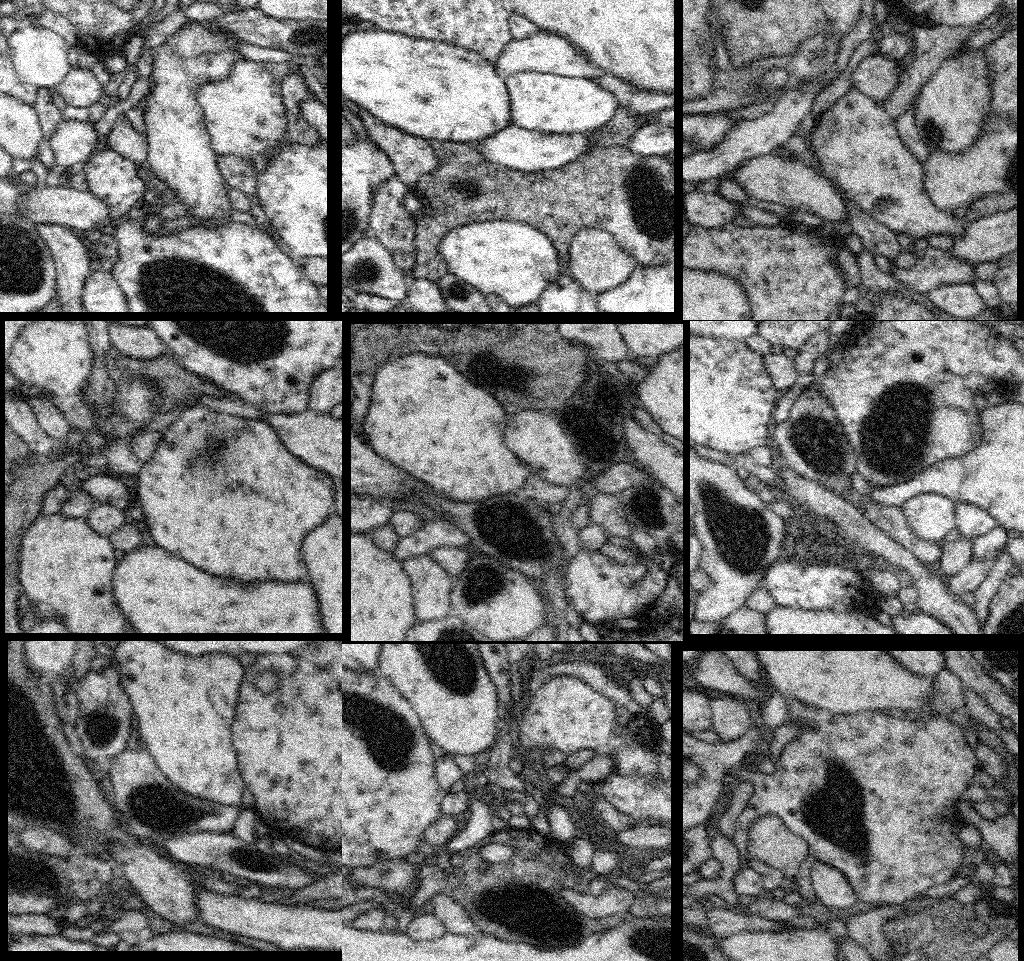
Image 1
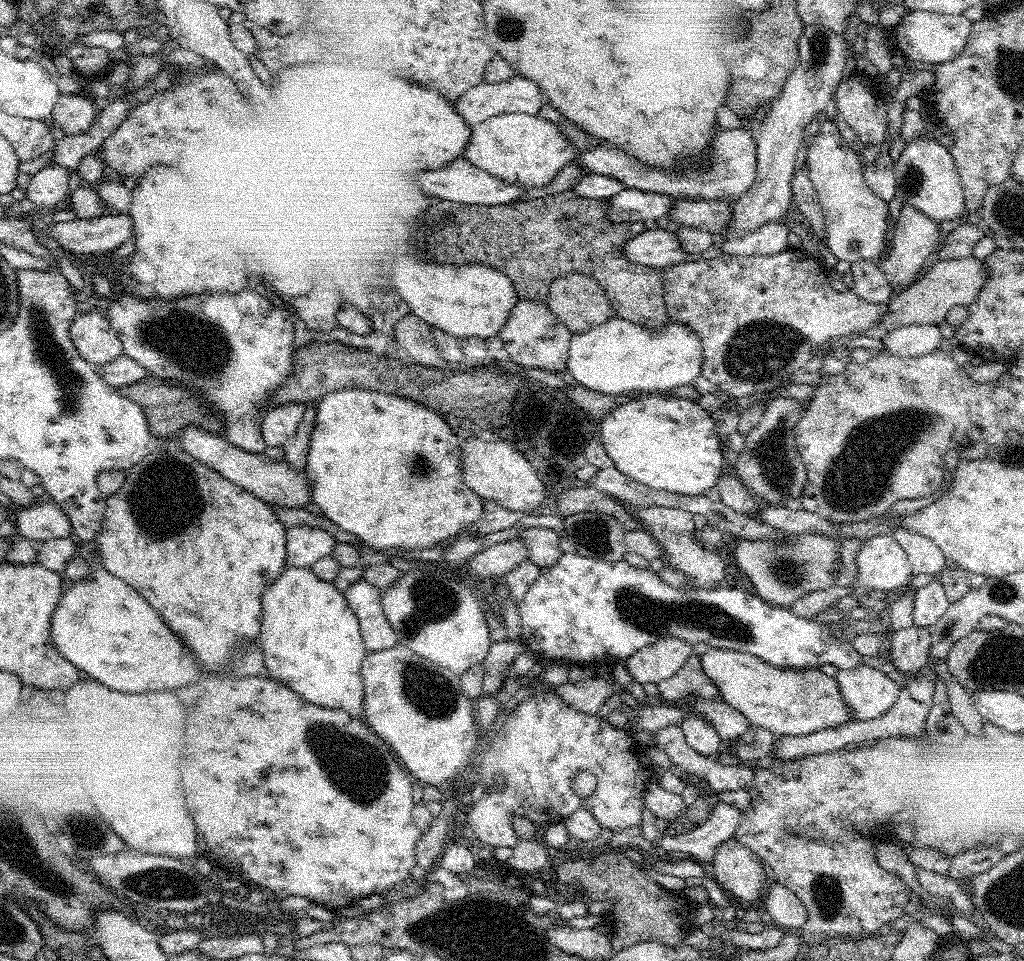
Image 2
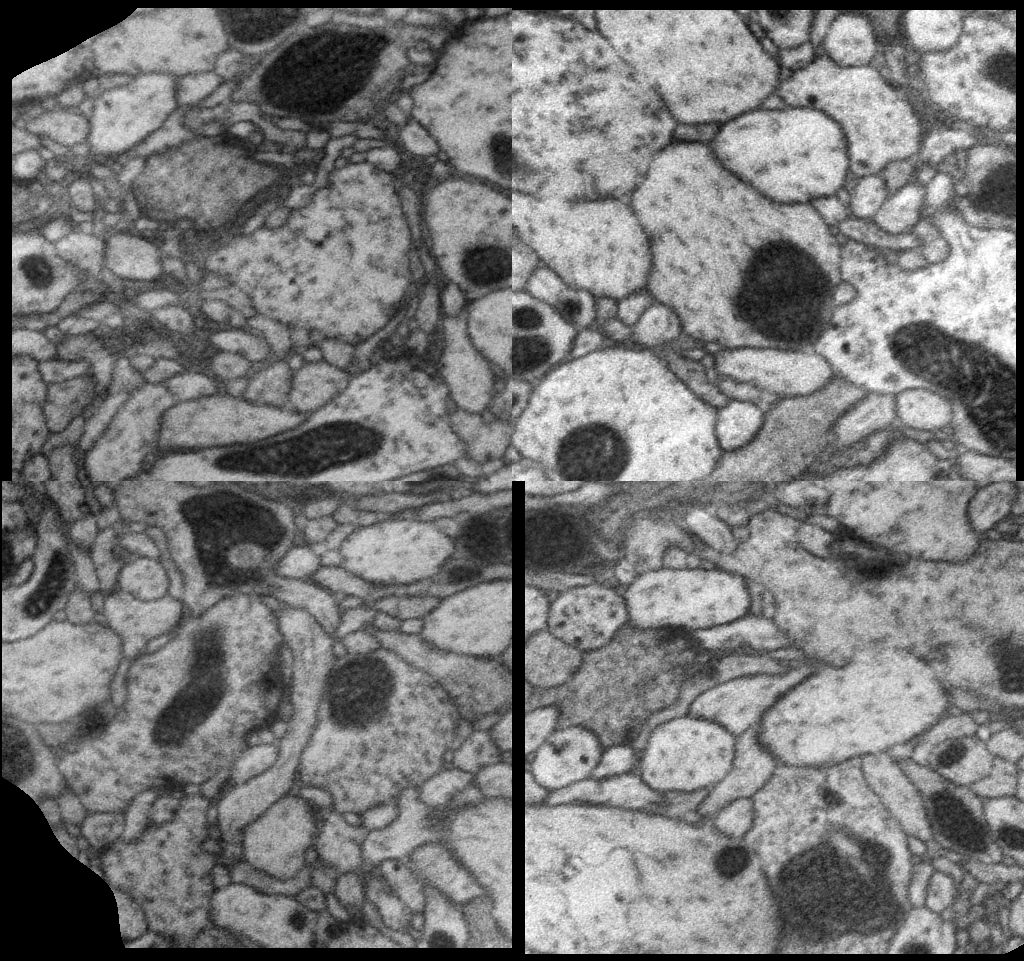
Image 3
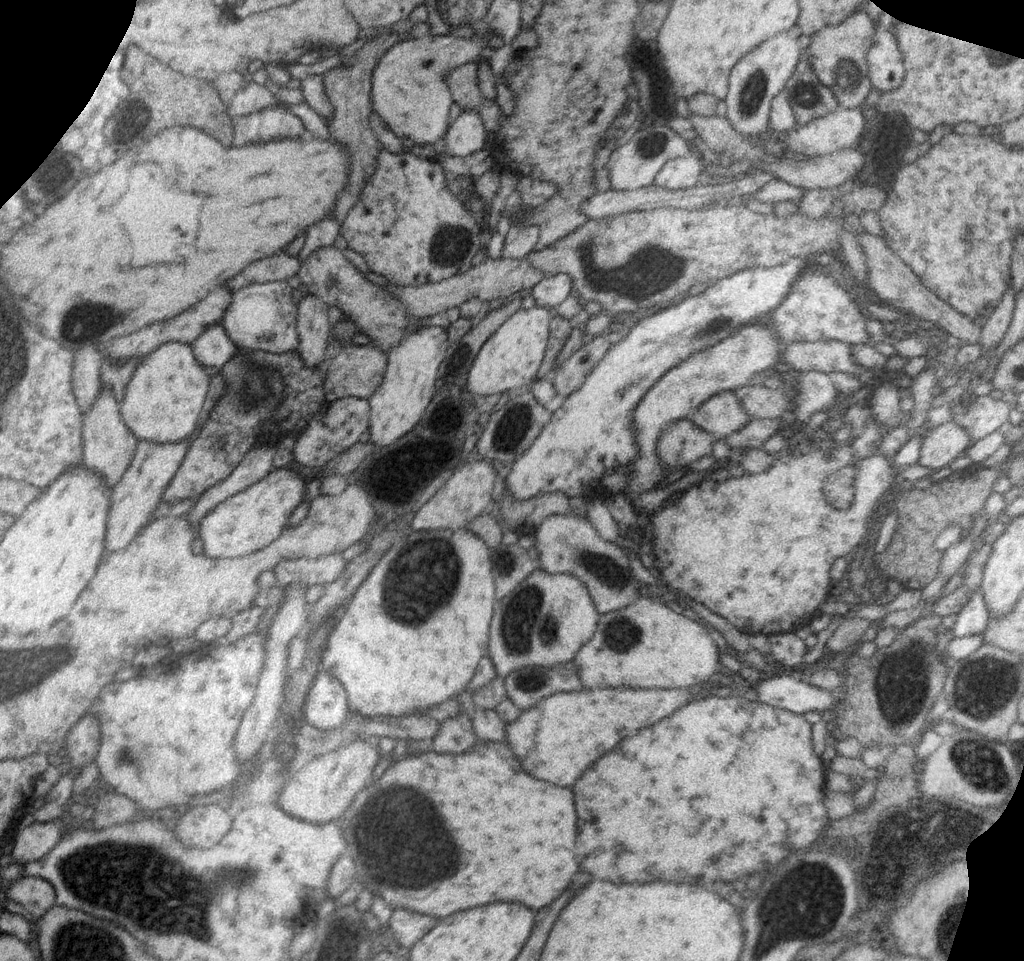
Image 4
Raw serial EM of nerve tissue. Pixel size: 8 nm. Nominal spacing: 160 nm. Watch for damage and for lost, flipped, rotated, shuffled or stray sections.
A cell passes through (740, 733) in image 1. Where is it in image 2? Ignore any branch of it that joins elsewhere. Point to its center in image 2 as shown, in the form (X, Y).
(703, 737)

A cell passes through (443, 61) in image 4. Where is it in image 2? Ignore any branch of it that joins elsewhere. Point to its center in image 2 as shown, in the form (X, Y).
(915, 237)

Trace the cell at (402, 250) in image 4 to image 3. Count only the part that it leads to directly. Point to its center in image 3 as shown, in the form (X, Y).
(381, 726)

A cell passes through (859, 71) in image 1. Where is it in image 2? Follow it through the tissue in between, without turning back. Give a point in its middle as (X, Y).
(860, 102)

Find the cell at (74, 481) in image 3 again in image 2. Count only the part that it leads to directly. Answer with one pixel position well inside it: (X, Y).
(911, 647)

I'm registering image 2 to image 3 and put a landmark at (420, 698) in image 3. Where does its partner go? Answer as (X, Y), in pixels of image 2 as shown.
(706, 324)

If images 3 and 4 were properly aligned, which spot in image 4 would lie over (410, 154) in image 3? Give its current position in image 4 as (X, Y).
(765, 675)

